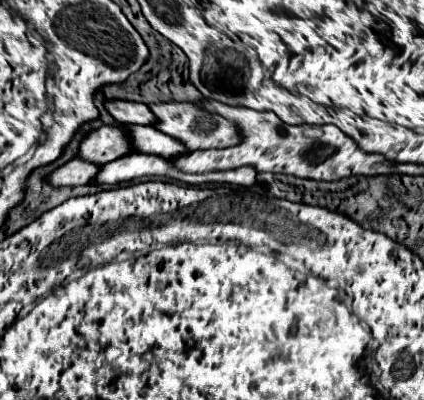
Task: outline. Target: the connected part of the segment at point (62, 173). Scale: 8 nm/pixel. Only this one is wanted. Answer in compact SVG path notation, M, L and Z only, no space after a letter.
M73 159L65 163L63 167L55 169L49 177L49 183L59 187L59 185L87 185L89 179L97 175L97 163L89 163L83 159Z

